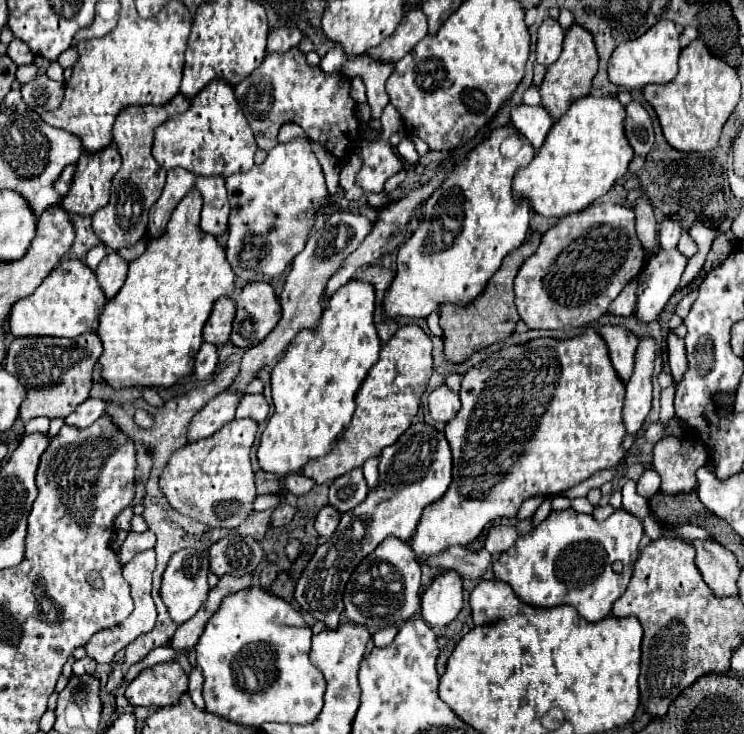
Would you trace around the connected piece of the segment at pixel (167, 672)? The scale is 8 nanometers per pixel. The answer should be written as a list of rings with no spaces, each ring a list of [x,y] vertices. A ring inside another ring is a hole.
[[[168,661],[140,671],[126,687],[126,699],[134,707],[168,707],[178,703],[186,687],[188,677],[184,669],[176,661]]]

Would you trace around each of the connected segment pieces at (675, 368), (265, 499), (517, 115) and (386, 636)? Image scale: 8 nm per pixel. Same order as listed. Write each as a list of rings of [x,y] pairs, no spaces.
[[[672,331],[668,333],[668,363],[670,363],[674,383],[680,383],[682,375],[688,369],[688,359],[686,359],[686,349],[684,349],[684,339],[676,337]]]
[[[258,495],[253,504],[253,510],[260,512],[268,509],[274,509],[280,502],[278,495]]]
[[[540,105],[514,107],[510,113],[510,121],[512,121],[512,127],[518,131],[518,135],[522,135],[524,139],[528,139],[532,143],[534,151],[538,151],[542,147],[548,131],[552,127],[550,115],[546,115],[546,109]]]
[[[384,627],[384,629],[380,629],[380,631],[376,631],[372,635],[372,641],[374,641],[376,647],[386,647],[386,645],[392,643],[392,639],[394,639],[396,633],[398,633],[396,627]]]

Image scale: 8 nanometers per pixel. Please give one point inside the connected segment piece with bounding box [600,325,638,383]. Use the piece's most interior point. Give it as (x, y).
(622, 345)

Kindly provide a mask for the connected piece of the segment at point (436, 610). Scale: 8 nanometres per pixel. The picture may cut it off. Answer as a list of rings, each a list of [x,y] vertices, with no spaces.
[[[448,571],[432,581],[422,595],[422,617],[432,627],[450,625],[462,609],[462,577],[456,571]]]

